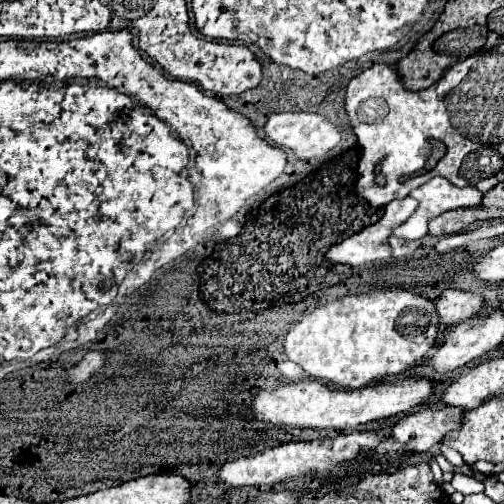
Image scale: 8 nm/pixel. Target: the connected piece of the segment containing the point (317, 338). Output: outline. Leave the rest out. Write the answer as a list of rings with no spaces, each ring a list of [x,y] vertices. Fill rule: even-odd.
[[[368,291],[368,293],[354,293],[344,299],[332,301],[316,311],[308,313],[298,321],[286,335],[284,353],[290,361],[300,365],[308,375],[316,379],[332,381],[334,385],[360,389],[372,383],[374,379],[394,377],[400,371],[408,369],[416,361],[420,361],[436,343],[438,335],[438,313],[430,299],[408,291]]]

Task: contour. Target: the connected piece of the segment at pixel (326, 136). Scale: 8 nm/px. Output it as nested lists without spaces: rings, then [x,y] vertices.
[[[274,113],[266,123],[266,135],[276,147],[290,149],[300,159],[328,153],[340,143],[338,127],[318,113]]]

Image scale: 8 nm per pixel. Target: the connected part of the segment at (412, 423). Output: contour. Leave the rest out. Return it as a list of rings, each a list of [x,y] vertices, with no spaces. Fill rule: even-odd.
[[[438,407],[438,411],[434,409],[422,409],[418,413],[412,413],[408,417],[402,417],[390,431],[390,437],[398,443],[404,445],[406,453],[426,453],[430,447],[434,447],[436,443],[440,443],[444,439],[446,433],[454,431],[460,427],[462,423],[462,415],[464,411],[460,407]]]

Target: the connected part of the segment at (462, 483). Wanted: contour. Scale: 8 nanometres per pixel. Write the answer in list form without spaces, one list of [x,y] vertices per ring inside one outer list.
[[[453,472],[454,477],[451,481],[452,486],[456,491],[462,493],[464,496],[471,495],[473,493],[481,492],[482,482],[477,481],[475,478]]]

